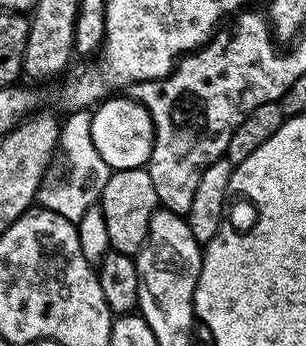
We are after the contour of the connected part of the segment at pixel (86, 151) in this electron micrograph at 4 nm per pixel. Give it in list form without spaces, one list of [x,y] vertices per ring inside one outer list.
[[[74,110],[69,113],[66,121],[62,122],[59,147],[67,159],[67,177],[56,183],[52,177],[42,182],[37,193],[38,204],[45,209],[53,210],[63,215],[69,222],[76,224],[83,217],[85,211],[100,202],[101,193],[110,178],[112,169],[104,163],[99,151],[95,151],[91,143],[91,119],[90,110]]]

